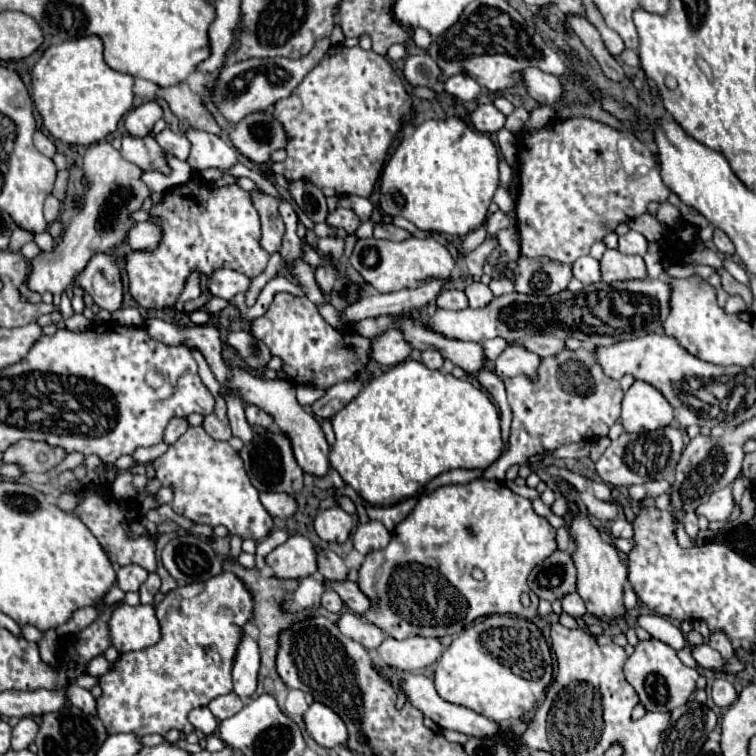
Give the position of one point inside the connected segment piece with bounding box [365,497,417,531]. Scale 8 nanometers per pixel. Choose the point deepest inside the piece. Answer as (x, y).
(389, 516)

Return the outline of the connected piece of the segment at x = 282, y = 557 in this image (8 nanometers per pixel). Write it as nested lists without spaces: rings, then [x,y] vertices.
[[[289,535],[283,545],[265,557],[265,563],[279,579],[303,579],[317,571],[315,547],[303,535]]]

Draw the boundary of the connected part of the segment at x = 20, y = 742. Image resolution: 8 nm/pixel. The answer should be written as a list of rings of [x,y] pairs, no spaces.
[[[23,717],[15,727],[13,727],[13,737],[11,737],[11,747],[13,749],[27,749],[35,741],[35,733],[39,731],[39,725],[33,717]]]

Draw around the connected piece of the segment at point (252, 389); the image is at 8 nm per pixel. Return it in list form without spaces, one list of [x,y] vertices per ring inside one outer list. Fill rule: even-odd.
[[[231,367],[231,375],[227,379],[227,385],[231,389],[237,389],[239,395],[243,397],[245,403],[251,403],[251,405],[257,405],[261,407],[263,411],[271,413],[275,417],[275,423],[277,427],[289,435],[291,439],[291,445],[293,445],[293,453],[295,453],[295,459],[299,463],[299,467],[307,473],[307,475],[315,475],[315,477],[323,477],[329,469],[329,445],[325,441],[325,435],[321,431],[321,425],[317,423],[317,419],[307,413],[299,403],[297,399],[293,397],[293,389],[295,385],[289,383],[289,381],[277,381],[277,379],[263,379],[263,377],[255,377],[251,373],[247,373],[245,369],[237,369],[237,367]]]

